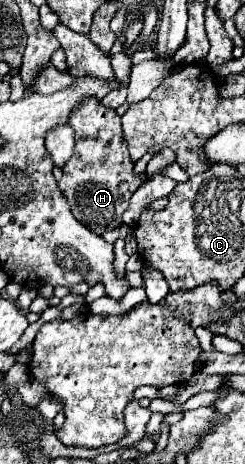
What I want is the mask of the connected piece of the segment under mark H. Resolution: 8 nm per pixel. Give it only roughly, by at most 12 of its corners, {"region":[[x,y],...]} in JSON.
{"region":[[87,97],[59,189],[103,235],[123,223],[133,173],[121,115]]}

